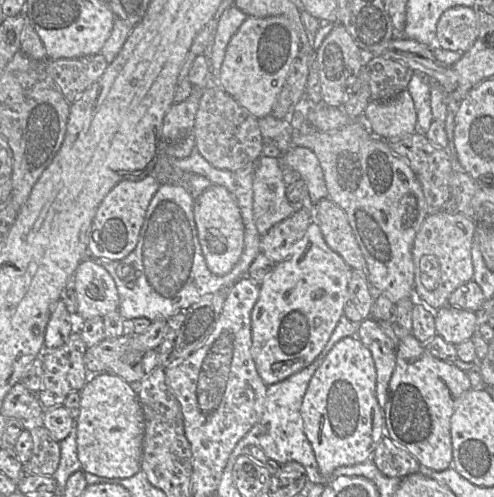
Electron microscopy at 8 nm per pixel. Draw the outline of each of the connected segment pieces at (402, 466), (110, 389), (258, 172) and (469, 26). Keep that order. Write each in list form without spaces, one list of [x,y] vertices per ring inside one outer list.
[[[384,436],[374,450],[371,461],[387,477],[404,478],[422,472],[418,461],[403,447]]]
[[[111,373],[91,375],[80,394],[80,414],[75,420],[77,456],[84,473],[105,478],[129,478],[141,471],[144,417],[140,402],[131,385]]]
[[[263,154],[255,163],[253,220],[260,236],[296,210],[286,197],[281,169],[280,159]]]
[[[455,6],[446,10],[437,23],[436,45],[445,50],[464,53],[477,38],[474,8]]]

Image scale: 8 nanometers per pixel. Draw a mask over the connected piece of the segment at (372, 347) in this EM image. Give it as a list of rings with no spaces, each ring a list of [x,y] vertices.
[[[371,317],[359,324],[356,337],[372,354],[377,374],[377,399],[382,410],[387,400],[388,384],[396,366],[394,343]]]

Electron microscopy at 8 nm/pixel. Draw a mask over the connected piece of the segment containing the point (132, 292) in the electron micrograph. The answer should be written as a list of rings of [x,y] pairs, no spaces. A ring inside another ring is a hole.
[[[161,184],[147,208],[135,249],[120,260],[94,258],[95,263],[104,267],[115,281],[119,294],[118,312],[126,322],[141,317],[151,322],[167,320],[204,295],[228,290],[246,277],[249,266],[238,277],[229,276],[229,273],[218,276],[209,270],[198,240],[194,201],[184,185]]]

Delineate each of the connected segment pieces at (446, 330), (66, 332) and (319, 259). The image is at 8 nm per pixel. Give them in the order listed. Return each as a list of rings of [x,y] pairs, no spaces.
[[[445,306],[434,313],[437,334],[454,345],[470,340],[478,327],[478,317],[471,310]]]
[[[59,300],[53,308],[47,323],[44,337],[44,349],[54,349],[62,346],[69,339],[76,328],[76,323],[81,322],[77,314],[70,314],[65,303]]]
[[[311,222],[291,255],[275,263],[259,284],[259,297],[251,311],[251,353],[266,386],[300,372],[321,354],[344,315],[350,271],[326,244],[319,226]]]

